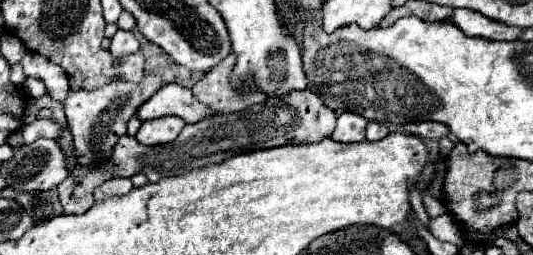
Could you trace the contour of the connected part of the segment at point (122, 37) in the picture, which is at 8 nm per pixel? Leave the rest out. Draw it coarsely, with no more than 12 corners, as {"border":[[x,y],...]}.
{"border":[[117,30],[111,38],[111,56],[115,60],[135,54],[139,42],[131,32]]}

